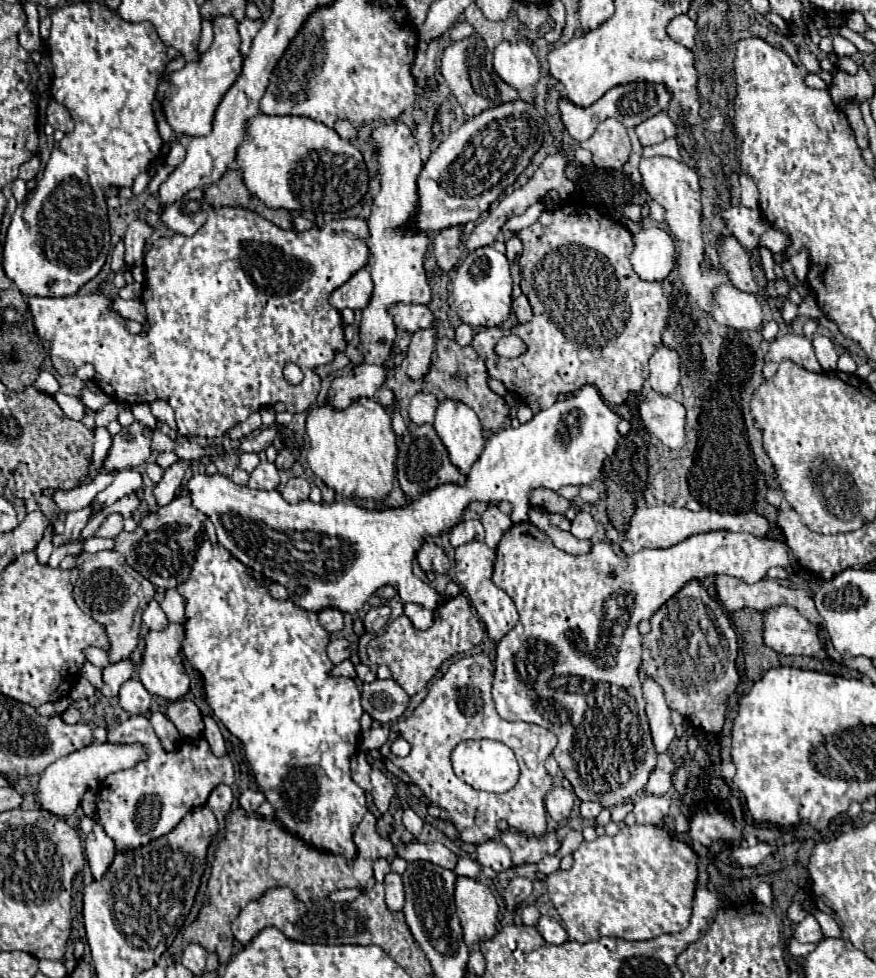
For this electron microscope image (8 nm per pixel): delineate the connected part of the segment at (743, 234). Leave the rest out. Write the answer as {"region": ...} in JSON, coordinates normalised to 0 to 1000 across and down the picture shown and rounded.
{"region":[[[815,210],[815,218],[829,226],[831,234],[852,257],[861,257],[868,248],[870,238],[879,232],[874,222],[870,222],[865,214],[854,214],[847,210],[826,214],[822,210]]]}

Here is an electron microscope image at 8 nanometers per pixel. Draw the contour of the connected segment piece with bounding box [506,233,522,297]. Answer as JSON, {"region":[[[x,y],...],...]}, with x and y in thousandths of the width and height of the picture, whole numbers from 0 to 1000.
{"region":[[[587,238],[580,246],[578,246],[578,263],[582,267],[582,277],[584,277],[584,285],[587,285],[587,304],[591,304],[594,298],[594,273],[591,273],[591,263],[596,259],[596,246],[594,242]]]}

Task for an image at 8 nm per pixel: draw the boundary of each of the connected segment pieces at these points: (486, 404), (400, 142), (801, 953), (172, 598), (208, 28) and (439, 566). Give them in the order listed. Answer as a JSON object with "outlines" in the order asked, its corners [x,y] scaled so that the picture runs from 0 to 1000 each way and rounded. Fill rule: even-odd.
{"outlines":[[[[505,345],[498,351],[498,371],[493,371],[491,381],[484,385],[484,400],[493,402],[500,410],[507,408],[516,408],[516,410],[527,410],[530,414],[534,414],[537,418],[543,420],[543,424],[548,426],[548,433],[555,441],[568,441],[575,430],[580,428],[582,416],[578,414],[578,410],[566,404],[559,396],[557,396],[557,379],[553,373],[553,367],[546,365],[546,361],[534,353],[534,355],[525,355],[521,349]]],[[[445,126],[434,128],[425,134],[425,144],[432,150],[429,163],[432,163],[432,177],[436,193],[427,201],[425,208],[425,220],[420,224],[420,255],[422,255],[422,267],[420,273],[425,277],[427,287],[427,302],[420,310],[420,314],[413,318],[411,328],[411,361],[413,371],[425,373],[441,373],[447,361],[447,353],[452,347],[452,332],[445,324],[445,314],[450,310],[491,310],[493,308],[493,296],[486,285],[484,277],[484,261],[491,251],[489,238],[482,238],[479,234],[470,232],[470,226],[477,218],[477,179],[482,175],[482,163],[477,156],[477,146],[468,130],[461,126]]],[[[904,960],[904,962],[900,964],[900,970],[902,970],[902,974],[904,974],[909,981],[913,981],[913,979],[920,979],[922,974],[927,974],[927,972],[932,970],[932,966],[934,966],[934,964],[911,964],[909,960]]],[[[192,602],[187,608],[187,615],[183,617],[185,625],[192,629],[194,637],[210,637],[210,612],[203,604]]],[[[233,19],[233,21],[231,21],[231,36],[228,36],[226,52],[228,52],[228,54],[231,54],[231,52],[235,52],[235,50],[240,48],[242,40],[244,40],[244,36],[242,36],[242,24],[240,24],[237,19]]],[[[486,553],[479,559],[477,576],[484,584],[495,584],[495,586],[511,586],[514,582],[514,572],[509,570],[507,561],[493,553]]]]}

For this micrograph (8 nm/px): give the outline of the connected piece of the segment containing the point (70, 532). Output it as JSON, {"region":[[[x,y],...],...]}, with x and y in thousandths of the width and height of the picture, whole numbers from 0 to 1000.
{"region":[[[103,514],[100,518],[91,520],[91,522],[82,522],[82,525],[75,525],[75,541],[73,541],[73,547],[62,547],[62,557],[71,557],[75,553],[84,553],[91,549],[91,543],[96,541],[96,537],[103,533],[105,529],[105,522],[107,520],[114,520],[112,516]]]}

